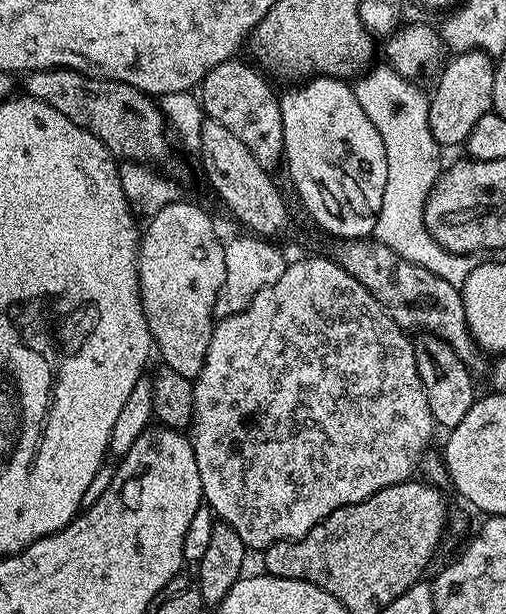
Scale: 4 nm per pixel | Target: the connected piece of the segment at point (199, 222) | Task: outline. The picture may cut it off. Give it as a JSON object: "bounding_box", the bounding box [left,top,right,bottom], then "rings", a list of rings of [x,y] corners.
{"bounding_box":[137,201,225,380],"rings":[[[178,201],[167,205],[167,209],[159,209],[159,213],[155,213],[148,220],[149,228],[144,228],[141,237],[141,246],[137,253],[137,276],[141,279],[141,304],[145,310],[147,317],[147,325],[149,332],[153,334],[153,341],[156,350],[161,350],[160,362],[166,367],[175,369],[175,373],[179,373],[182,377],[194,380],[198,373],[203,369],[203,361],[207,357],[207,345],[211,345],[211,337],[213,336],[213,328],[215,326],[215,312],[217,309],[217,298],[219,297],[219,289],[223,289],[223,273],[225,272],[225,249],[222,240],[217,240],[217,231],[213,228],[213,219],[201,207],[196,207],[193,203],[185,203],[186,201]]]}

